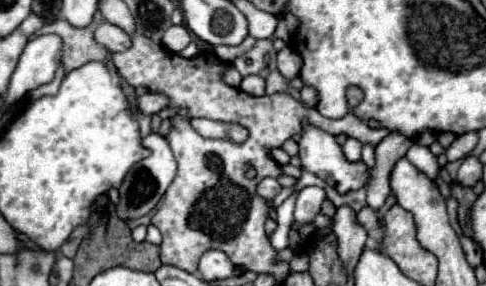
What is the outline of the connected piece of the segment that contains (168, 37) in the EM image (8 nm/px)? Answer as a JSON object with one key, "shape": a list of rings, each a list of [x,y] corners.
{"shape":[[[173,25],[173,27],[169,27],[169,29],[165,31],[161,43],[163,43],[169,51],[179,53],[181,49],[185,49],[185,47],[191,43],[191,33],[189,33],[189,29],[187,29],[185,25]]]}

